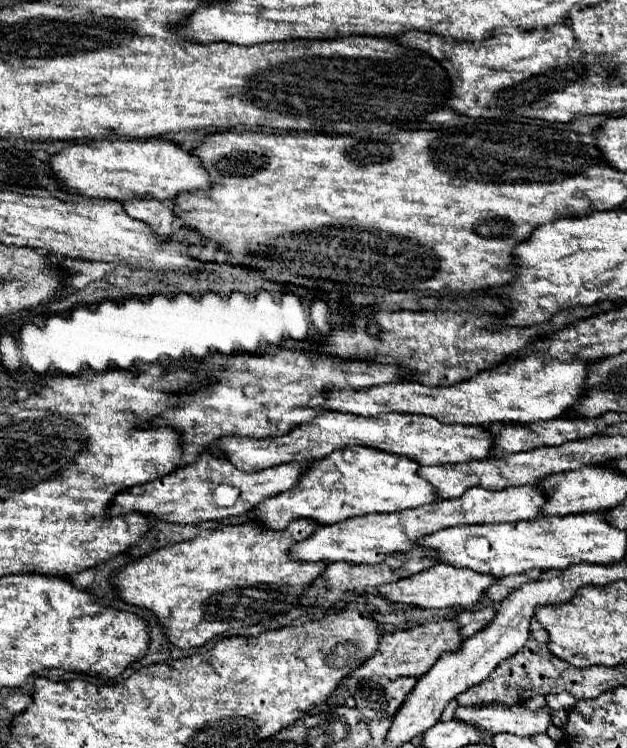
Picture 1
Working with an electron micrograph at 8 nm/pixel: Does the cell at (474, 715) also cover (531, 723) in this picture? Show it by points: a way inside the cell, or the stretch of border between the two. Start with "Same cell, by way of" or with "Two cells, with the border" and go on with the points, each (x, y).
Same cell, by way of (494, 716), (526, 719)

